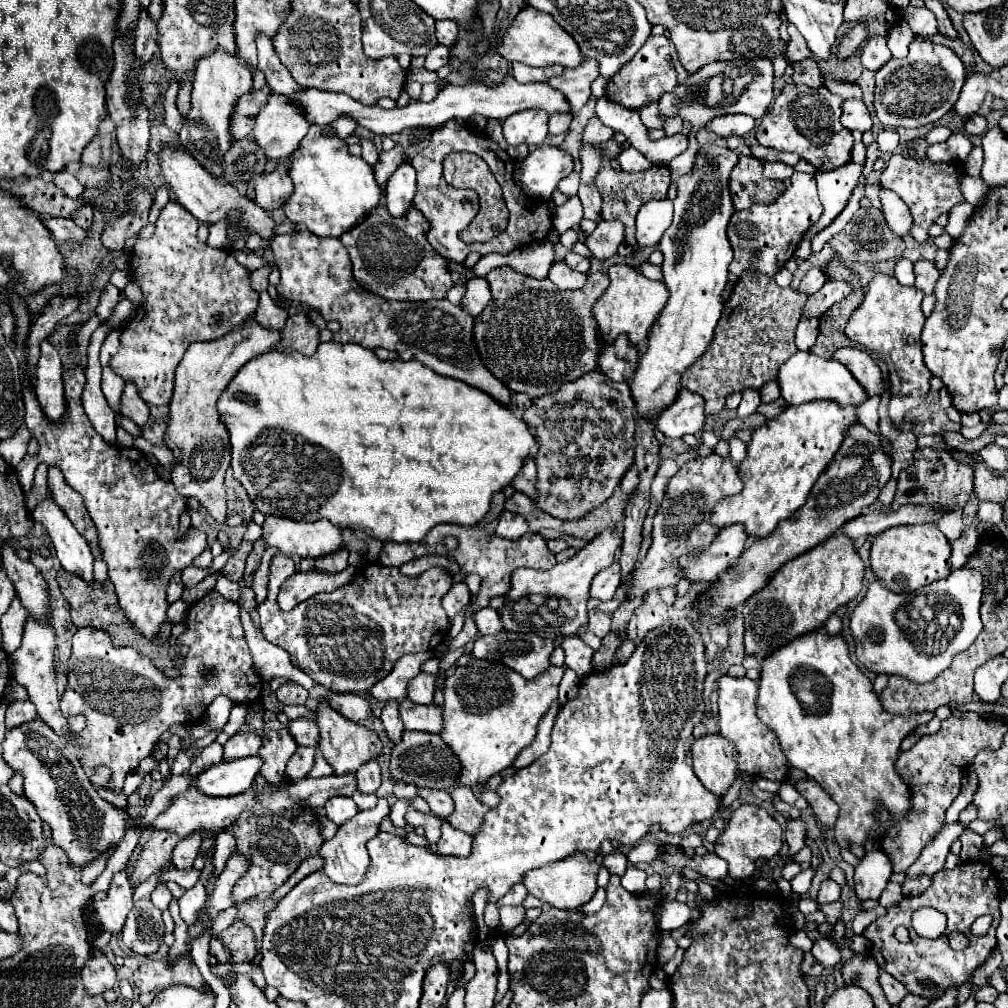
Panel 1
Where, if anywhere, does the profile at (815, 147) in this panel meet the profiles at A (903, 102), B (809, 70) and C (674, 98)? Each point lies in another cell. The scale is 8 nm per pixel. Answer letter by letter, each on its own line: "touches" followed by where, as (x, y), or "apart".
A: apart
B: touches (806, 85)
C: touches (769, 107)

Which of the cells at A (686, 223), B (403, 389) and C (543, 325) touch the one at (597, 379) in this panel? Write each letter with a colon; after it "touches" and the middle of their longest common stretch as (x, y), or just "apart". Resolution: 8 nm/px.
A: touches (633, 400)
B: touches (530, 431)
C: touches (566, 383)

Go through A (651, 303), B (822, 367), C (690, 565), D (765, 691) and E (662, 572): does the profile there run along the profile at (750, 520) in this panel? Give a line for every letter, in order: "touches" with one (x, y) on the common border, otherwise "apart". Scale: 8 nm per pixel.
A: apart
B: touches (824, 399)
C: touches (741, 524)
D: apart
E: touches (726, 496)

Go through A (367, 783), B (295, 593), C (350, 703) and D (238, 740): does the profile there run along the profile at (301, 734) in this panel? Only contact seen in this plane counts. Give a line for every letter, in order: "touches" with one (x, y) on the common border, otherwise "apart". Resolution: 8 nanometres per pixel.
A: apart
B: apart
C: apart
D: apart

